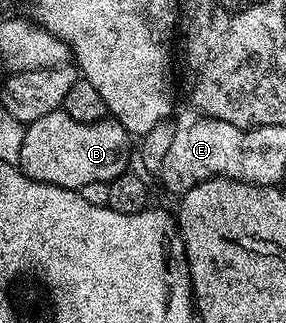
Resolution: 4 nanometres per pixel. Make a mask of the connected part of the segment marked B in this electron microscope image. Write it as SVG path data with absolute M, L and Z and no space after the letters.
M62 108L25 126L19 165L28 178L80 191L92 182L110 183L130 169L129 141L129 131L116 120L80 122Z

